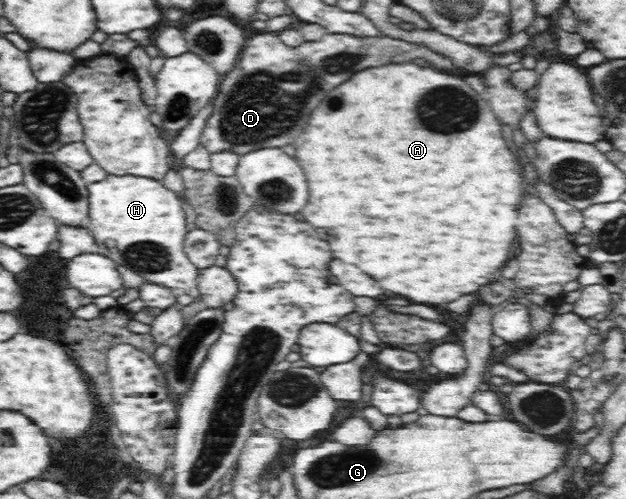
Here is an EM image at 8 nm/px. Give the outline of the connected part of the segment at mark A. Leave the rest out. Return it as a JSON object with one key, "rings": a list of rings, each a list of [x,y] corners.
{"rings":[[[405,62],[405,66],[385,66],[385,70],[361,70],[361,74],[353,74],[345,86],[339,86],[325,95],[321,106],[313,110],[309,126],[305,126],[305,130],[293,140],[294,159],[303,168],[309,184],[309,202],[301,214],[327,214],[303,216],[303,220],[315,228],[323,228],[321,232],[325,232],[325,240],[331,244],[333,258],[359,266],[365,274],[375,278],[383,290],[399,294],[417,304],[447,304],[463,294],[477,292],[493,278],[493,272],[507,262],[511,244],[517,236],[513,228],[513,214],[523,200],[523,168],[517,156],[507,148],[501,133],[502,124],[493,114],[487,97],[477,93],[463,78],[462,73],[439,70],[431,65],[421,68],[413,66],[413,62]]]}

